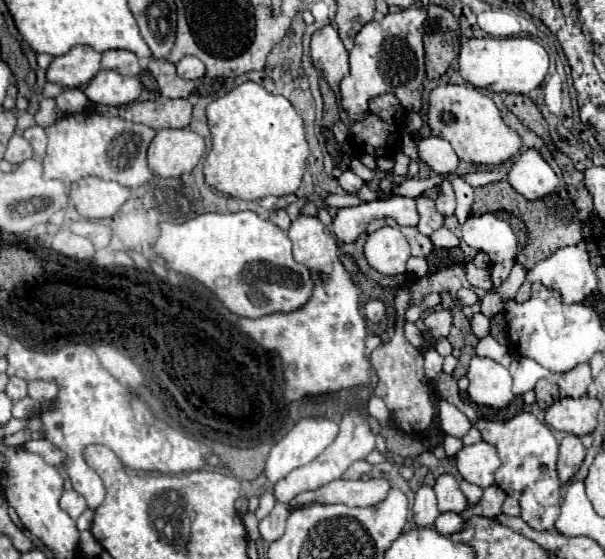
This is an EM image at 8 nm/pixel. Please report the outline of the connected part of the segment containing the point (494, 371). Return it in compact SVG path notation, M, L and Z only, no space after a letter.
M474 356L470 360L468 368L468 396L474 404L480 406L490 406L490 408L506 408L514 394L512 394L512 376L508 368L502 364L490 360L490 358L480 358Z

